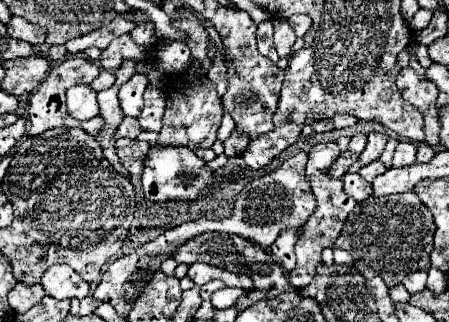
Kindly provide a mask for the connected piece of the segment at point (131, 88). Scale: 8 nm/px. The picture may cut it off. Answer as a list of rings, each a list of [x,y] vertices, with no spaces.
[[[135,73],[119,91],[119,101],[126,116],[138,117],[143,109],[143,91],[149,85],[147,77],[141,73]]]

